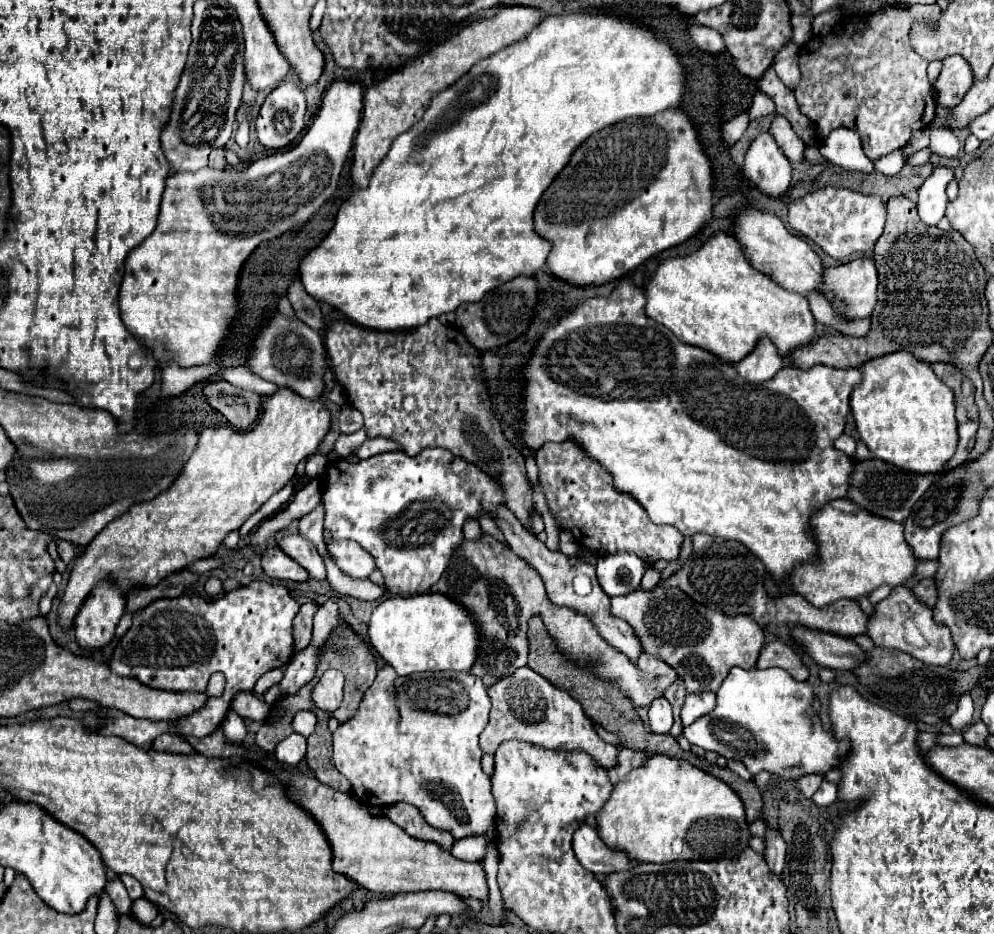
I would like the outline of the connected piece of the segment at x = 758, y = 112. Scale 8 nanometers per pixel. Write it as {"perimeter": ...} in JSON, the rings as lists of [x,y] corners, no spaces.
{"perimeter":[[[758,92],[756,96],[754,96],[754,102],[752,102],[752,106],[748,108],[748,118],[750,120],[756,120],[756,118],[762,118],[762,116],[770,116],[770,114],[774,114],[774,102],[772,102],[772,98],[768,98],[766,94],[762,94],[762,92]]]}

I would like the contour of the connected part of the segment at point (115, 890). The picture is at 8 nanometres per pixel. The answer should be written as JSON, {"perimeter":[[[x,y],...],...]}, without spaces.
{"perimeter":[[[120,878],[110,880],[108,886],[106,886],[106,890],[108,890],[108,896],[112,898],[112,902],[116,904],[118,912],[120,914],[126,914],[130,910],[130,898],[128,898],[128,892],[126,892],[124,884],[120,882]]]}

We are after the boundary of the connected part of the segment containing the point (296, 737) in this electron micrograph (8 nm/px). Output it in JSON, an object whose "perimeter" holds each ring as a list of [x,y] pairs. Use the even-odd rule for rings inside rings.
{"perimeter":[[[290,734],[276,746],[274,756],[282,764],[296,766],[300,762],[300,756],[304,756],[304,752],[306,752],[306,738],[300,734]]]}

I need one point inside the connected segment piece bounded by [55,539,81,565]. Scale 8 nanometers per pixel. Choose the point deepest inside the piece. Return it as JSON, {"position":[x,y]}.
{"position":[68,552]}

